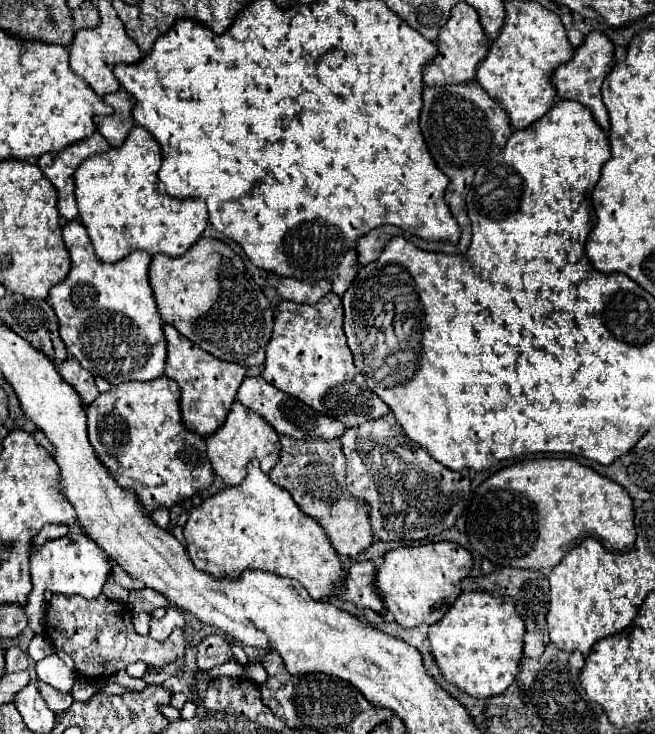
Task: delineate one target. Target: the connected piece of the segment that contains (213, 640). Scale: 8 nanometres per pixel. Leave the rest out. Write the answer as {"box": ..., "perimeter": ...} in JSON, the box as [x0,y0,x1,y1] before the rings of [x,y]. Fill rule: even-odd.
{"box":[196,635,232,671],"perimeter":[[[208,635],[196,645],[196,665],[200,671],[208,671],[228,661],[232,661],[232,649],[222,635]]]}

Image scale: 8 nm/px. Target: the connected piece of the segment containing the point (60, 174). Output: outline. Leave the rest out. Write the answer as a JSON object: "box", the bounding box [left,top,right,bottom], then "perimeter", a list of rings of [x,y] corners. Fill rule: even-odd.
{"box":[38,131,108,221],"perimeter":[[[96,131],[92,137],[82,139],[62,149],[60,153],[46,153],[38,159],[40,171],[46,179],[52,181],[58,191],[58,211],[66,221],[78,219],[78,207],[74,201],[74,171],[84,159],[96,153],[104,153],[108,149],[108,141]]]}

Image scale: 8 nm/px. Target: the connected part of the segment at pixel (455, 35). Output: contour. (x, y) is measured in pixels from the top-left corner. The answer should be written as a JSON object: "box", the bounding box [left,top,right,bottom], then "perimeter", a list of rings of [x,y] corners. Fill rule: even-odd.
{"box":[424,1,490,87],"perimeter":[[[460,1],[452,9],[452,19],[440,29],[440,39],[436,41],[438,45],[438,57],[424,69],[424,83],[428,87],[444,87],[444,85],[454,85],[454,83],[468,83],[476,77],[478,63],[486,59],[490,41],[478,21],[478,11]]]}

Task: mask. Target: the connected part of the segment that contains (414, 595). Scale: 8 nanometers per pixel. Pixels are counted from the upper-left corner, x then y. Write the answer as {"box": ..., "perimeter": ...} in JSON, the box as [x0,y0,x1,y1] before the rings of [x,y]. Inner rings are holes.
{"box":[376,541,474,627],"perimeter":[[[440,541],[440,543],[422,545],[422,547],[398,547],[384,555],[384,565],[378,567],[378,573],[376,573],[376,589],[380,591],[384,605],[388,607],[388,613],[394,617],[398,625],[402,627],[418,627],[422,623],[432,625],[440,621],[448,613],[448,609],[456,603],[458,595],[462,593],[460,581],[470,575],[472,567],[474,567],[472,555],[458,543]]]}

